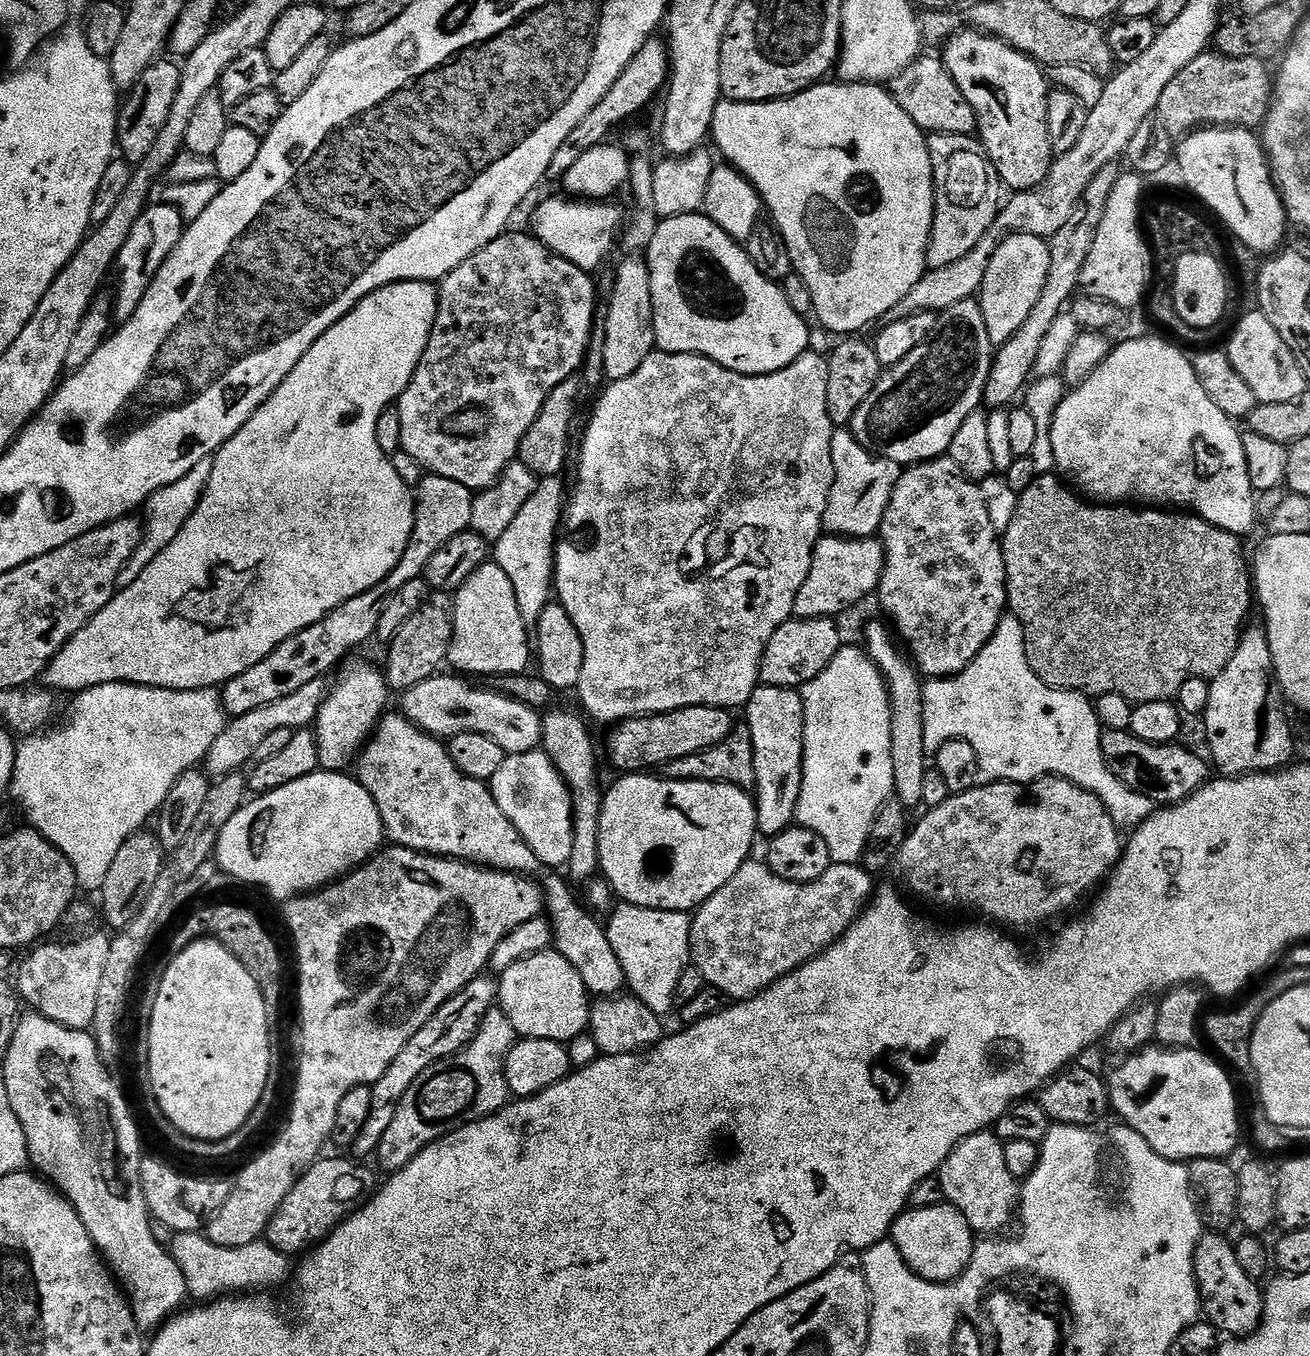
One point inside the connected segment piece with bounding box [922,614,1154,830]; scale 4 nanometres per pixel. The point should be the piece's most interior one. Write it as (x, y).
(1021, 729)

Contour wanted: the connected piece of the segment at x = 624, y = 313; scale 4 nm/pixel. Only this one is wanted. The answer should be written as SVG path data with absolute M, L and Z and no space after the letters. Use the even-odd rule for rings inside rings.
M632 254L620 264L620 273L616 276L616 289L612 292L612 305L608 312L612 315L612 324L604 328L604 366L603 375L609 381L621 380L646 362L646 358L656 348L654 334L654 310L652 309L652 295L650 294L650 270L647 259Z

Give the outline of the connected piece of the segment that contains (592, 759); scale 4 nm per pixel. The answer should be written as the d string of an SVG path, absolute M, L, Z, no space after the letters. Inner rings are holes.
M555 708L543 713L540 743L542 751L548 755L550 762L558 770L558 774L572 792L574 844L566 865L567 875L573 881L584 880L583 882L588 882L600 872L602 787L600 788L600 776L596 773L596 748L592 745L592 736L588 733L587 726L584 725L585 717L579 711L576 713L571 712L568 708Z

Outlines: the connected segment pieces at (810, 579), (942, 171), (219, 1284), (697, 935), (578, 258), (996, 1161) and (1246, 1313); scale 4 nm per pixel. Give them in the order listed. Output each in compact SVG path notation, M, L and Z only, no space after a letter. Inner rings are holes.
M835 534L821 535L820 541L814 546L814 554L810 562L810 572L806 574L806 582L802 582L802 590L798 590L798 598L794 598L794 613L799 619L813 620L814 618L836 618L839 612L844 612L847 608L852 608L863 596L868 596L877 591L880 587L880 578L884 569L884 546L876 538L853 538L850 536L838 536Z
M937 132L927 137L930 150L930 162L932 163L932 185L936 191L934 202L934 214L932 215L932 229L928 235L928 268L945 268L958 262L960 258L969 254L974 246L978 246L980 239L995 224L996 215L1002 207L1002 185L1000 177L996 174L996 167L984 154L979 139L971 135L959 136L958 134L942 134Z
M180 1232L176 1237L173 1238L172 1244L170 1243L170 1251L172 1257L174 1258L174 1262L178 1262L178 1270L182 1270L182 1278L186 1278L186 1286L188 1287L189 1293L193 1297L197 1296L197 1301L200 1302L208 1302L213 1298L223 1297L225 1294L240 1294L245 1290L272 1290L268 1288L272 1288L275 1284L280 1284L284 1279L287 1281L290 1276L290 1268L288 1272L288 1264L290 1264L289 1257L285 1256L284 1253L279 1252L278 1250L274 1250L270 1247L267 1242L257 1242L251 1244L250 1246L238 1246L237 1248L227 1248L226 1246L214 1246L214 1242L210 1242L207 1238L207 1235L201 1234L200 1236L196 1232Z
M749 859L742 865L738 874L722 886L710 899L695 909L692 916L694 929L694 944L698 949L698 956L704 960L716 960L716 976L718 986L724 991L729 1001L749 1000L764 992L774 982L778 982L786 974L826 951L832 943L859 918L874 891L873 873L867 872L860 864L833 864L822 878L814 882L799 884L790 882L786 878L778 878L774 870L770 870L767 863Z
M568 198L568 201L564 200L544 200L540 204L540 209L537 210L536 213L532 216L532 228L530 227L531 235L535 236L537 240L541 240L551 252L554 254L558 254L562 258L566 258L570 262L574 262L574 266L578 266L582 271L592 274L595 273L595 268L599 266L600 263L604 260L604 255L607 254L608 251L612 248L612 243L614 245L617 243L618 237L621 235L622 232L622 225L625 223L626 216L625 213L620 213L618 209L615 208L612 204L592 204L596 202L589 202L587 199L584 198Z
M985 1130L970 1134L952 1151L950 1158L942 1162L939 1170L944 1199L954 1205L970 1222L973 1233L1000 1234L1008 1223L1013 1223L1018 1212L1021 1185L1018 1177L1010 1174L1006 1166L1005 1143L996 1137L995 1131Z
M1205 1231L1194 1250L1194 1278L1200 1291L1200 1307L1207 1323L1228 1338L1251 1336L1262 1322L1264 1292L1238 1262L1236 1245L1227 1235Z

